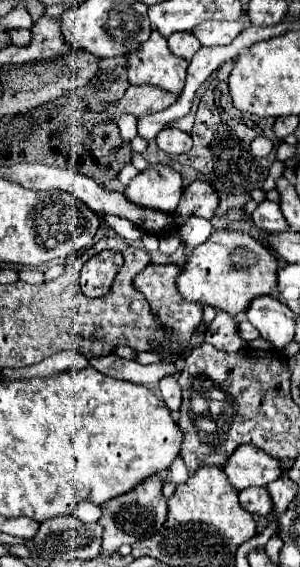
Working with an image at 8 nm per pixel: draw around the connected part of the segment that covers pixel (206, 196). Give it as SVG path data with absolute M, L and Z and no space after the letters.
M195 179L185 191L179 207L175 209L177 213L177 223L189 219L191 215L199 215L205 219L211 219L215 215L215 209L219 205L219 195L207 181Z

